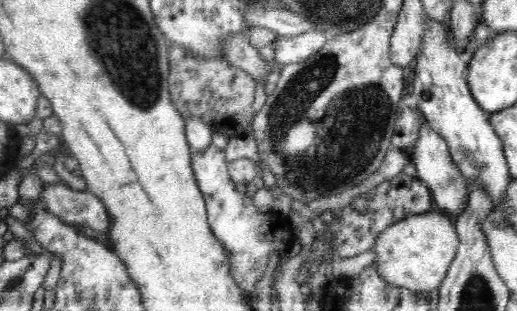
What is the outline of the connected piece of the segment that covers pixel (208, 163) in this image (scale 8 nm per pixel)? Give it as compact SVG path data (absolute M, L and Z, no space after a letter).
M208 145L205 149L191 149L191 154L194 177L205 198L208 224L229 255L230 276L239 287L253 294L254 286L264 274L269 254L274 252L277 256L283 256L284 250L297 242L296 234L290 221L283 215L272 211L258 212L250 205L251 198L246 192L236 190L222 149Z

